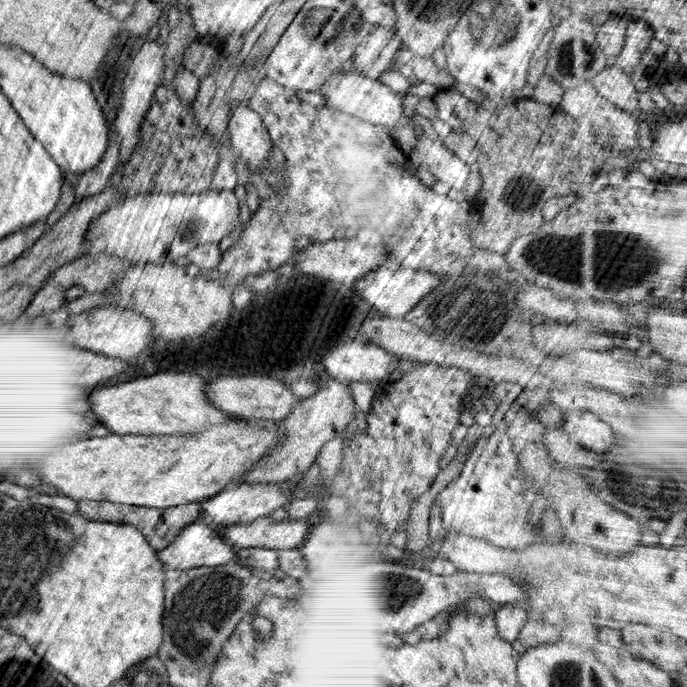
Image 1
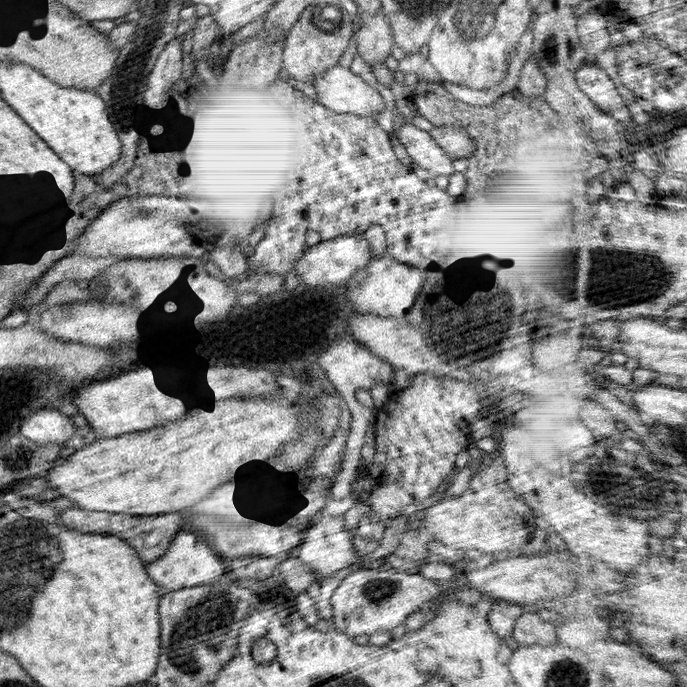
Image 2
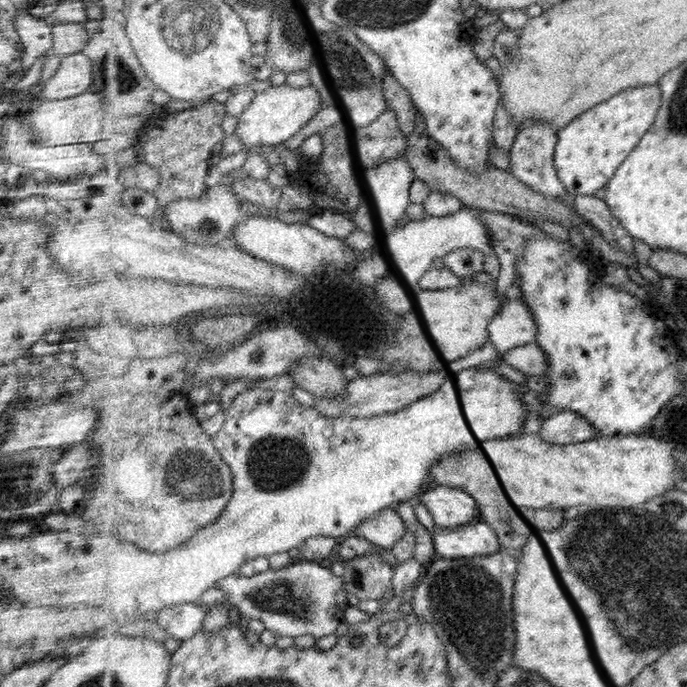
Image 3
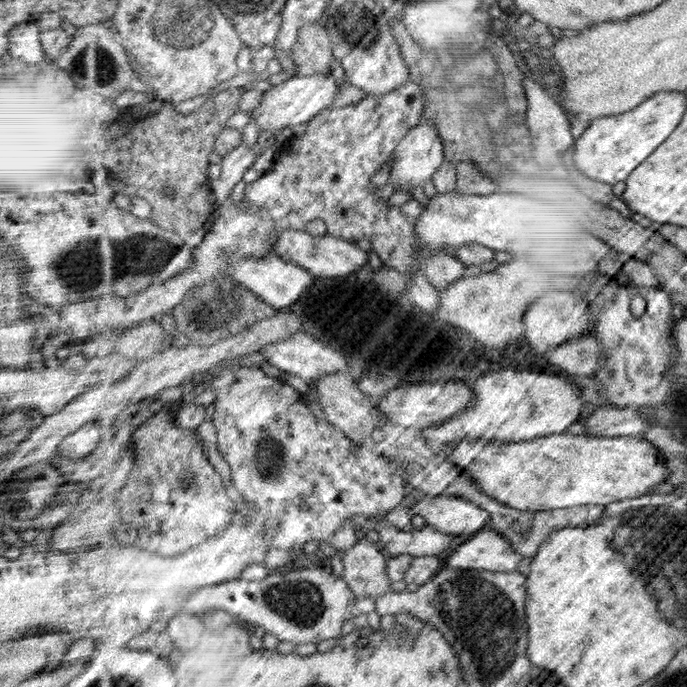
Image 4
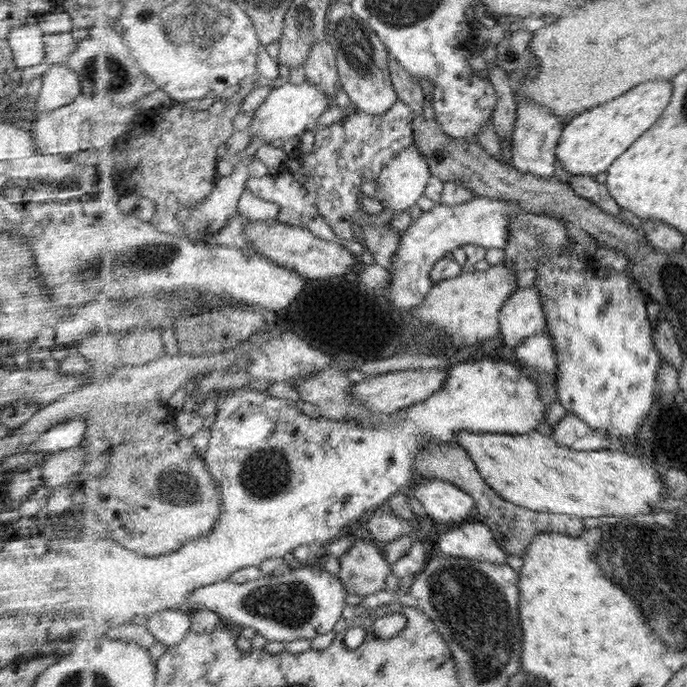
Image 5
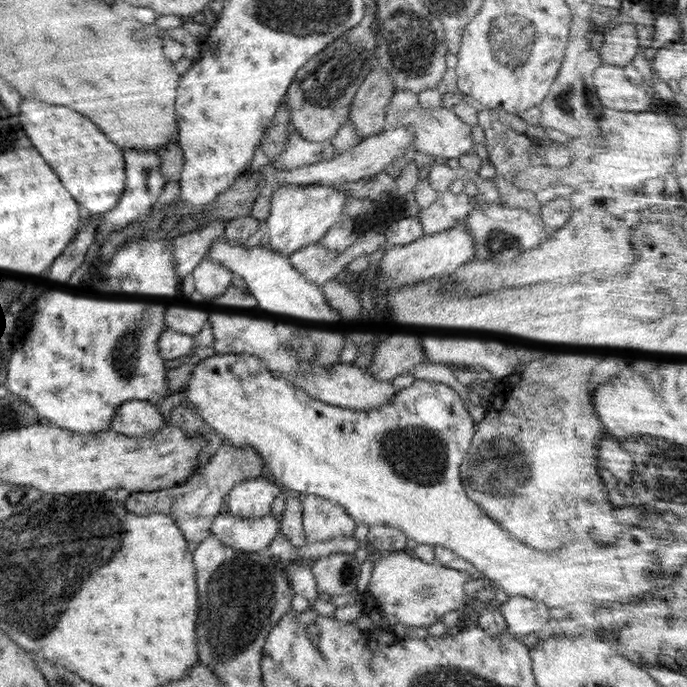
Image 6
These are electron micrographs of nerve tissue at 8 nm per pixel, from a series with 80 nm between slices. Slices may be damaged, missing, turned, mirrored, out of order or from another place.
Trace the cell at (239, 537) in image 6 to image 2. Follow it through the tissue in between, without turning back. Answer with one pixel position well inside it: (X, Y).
(189, 563)

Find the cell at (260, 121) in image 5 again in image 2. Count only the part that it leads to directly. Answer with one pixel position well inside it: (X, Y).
(339, 90)

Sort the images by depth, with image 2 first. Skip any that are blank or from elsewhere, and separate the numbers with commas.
2, 1, 4, 5, 3, 6

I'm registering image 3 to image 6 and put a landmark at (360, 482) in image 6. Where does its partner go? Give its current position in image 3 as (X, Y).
(337, 491)

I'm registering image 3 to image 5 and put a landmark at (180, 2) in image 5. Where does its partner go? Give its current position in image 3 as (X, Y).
(179, 1)

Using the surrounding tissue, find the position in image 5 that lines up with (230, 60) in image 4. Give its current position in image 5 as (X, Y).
(250, 57)

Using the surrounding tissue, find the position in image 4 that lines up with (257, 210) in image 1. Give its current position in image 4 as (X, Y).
(414, 212)

